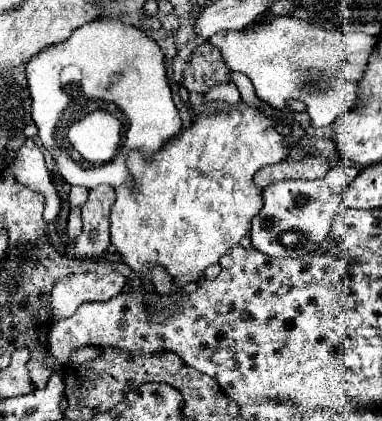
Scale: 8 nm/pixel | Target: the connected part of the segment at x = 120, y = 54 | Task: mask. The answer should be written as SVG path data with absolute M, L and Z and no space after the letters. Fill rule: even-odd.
M98 19L80 25L66 41L38 53L26 65L26 79L32 95L32 121L38 127L38 137L52 153L58 173L68 185L80 185L86 189L98 185L110 185L112 189L134 187L132 175L126 167L128 153L136 149L144 157L152 157L182 129L178 109L172 101L162 49L142 29L126 25L120 19ZM80 97L106 99L118 105L128 119L128 129L118 155L104 165L94 165L92 169L72 157L72 145L66 139L68 115L78 113Z

